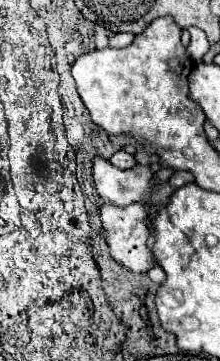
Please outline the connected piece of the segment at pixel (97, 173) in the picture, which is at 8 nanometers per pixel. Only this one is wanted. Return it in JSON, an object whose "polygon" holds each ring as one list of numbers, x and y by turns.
{"polygon":[[96,156,94,158,94,166,92,166,92,178,94,178,94,184,96,184,96,190,98,190,98,196,102,200,108,200,116,206,128,206,132,202,140,202,146,206,146,212,148,212,148,220,152,222,156,212,160,208,166,206,166,202,170,200,170,196,174,194,174,190,178,190,180,186,186,186,190,182,194,182,194,176,188,174,188,172,176,172,174,174,174,188,168,184,168,182,154,182,154,172,148,168,148,166,142,166,138,164,136,168,130,168,130,170,120,170,116,166,112,166,108,160,104,160,102,156]]}

